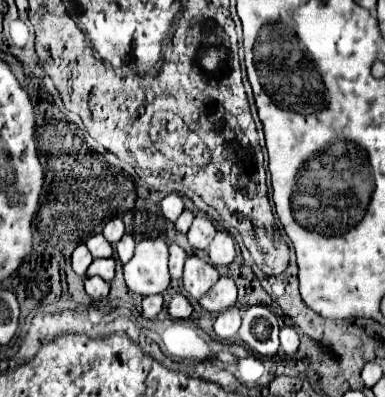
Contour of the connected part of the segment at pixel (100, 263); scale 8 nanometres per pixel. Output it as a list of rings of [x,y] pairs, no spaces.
[[[112,257],[110,259],[94,259],[92,265],[86,271],[86,277],[98,275],[98,277],[102,277],[106,281],[112,281],[114,279],[114,265],[116,265],[116,261]]]

